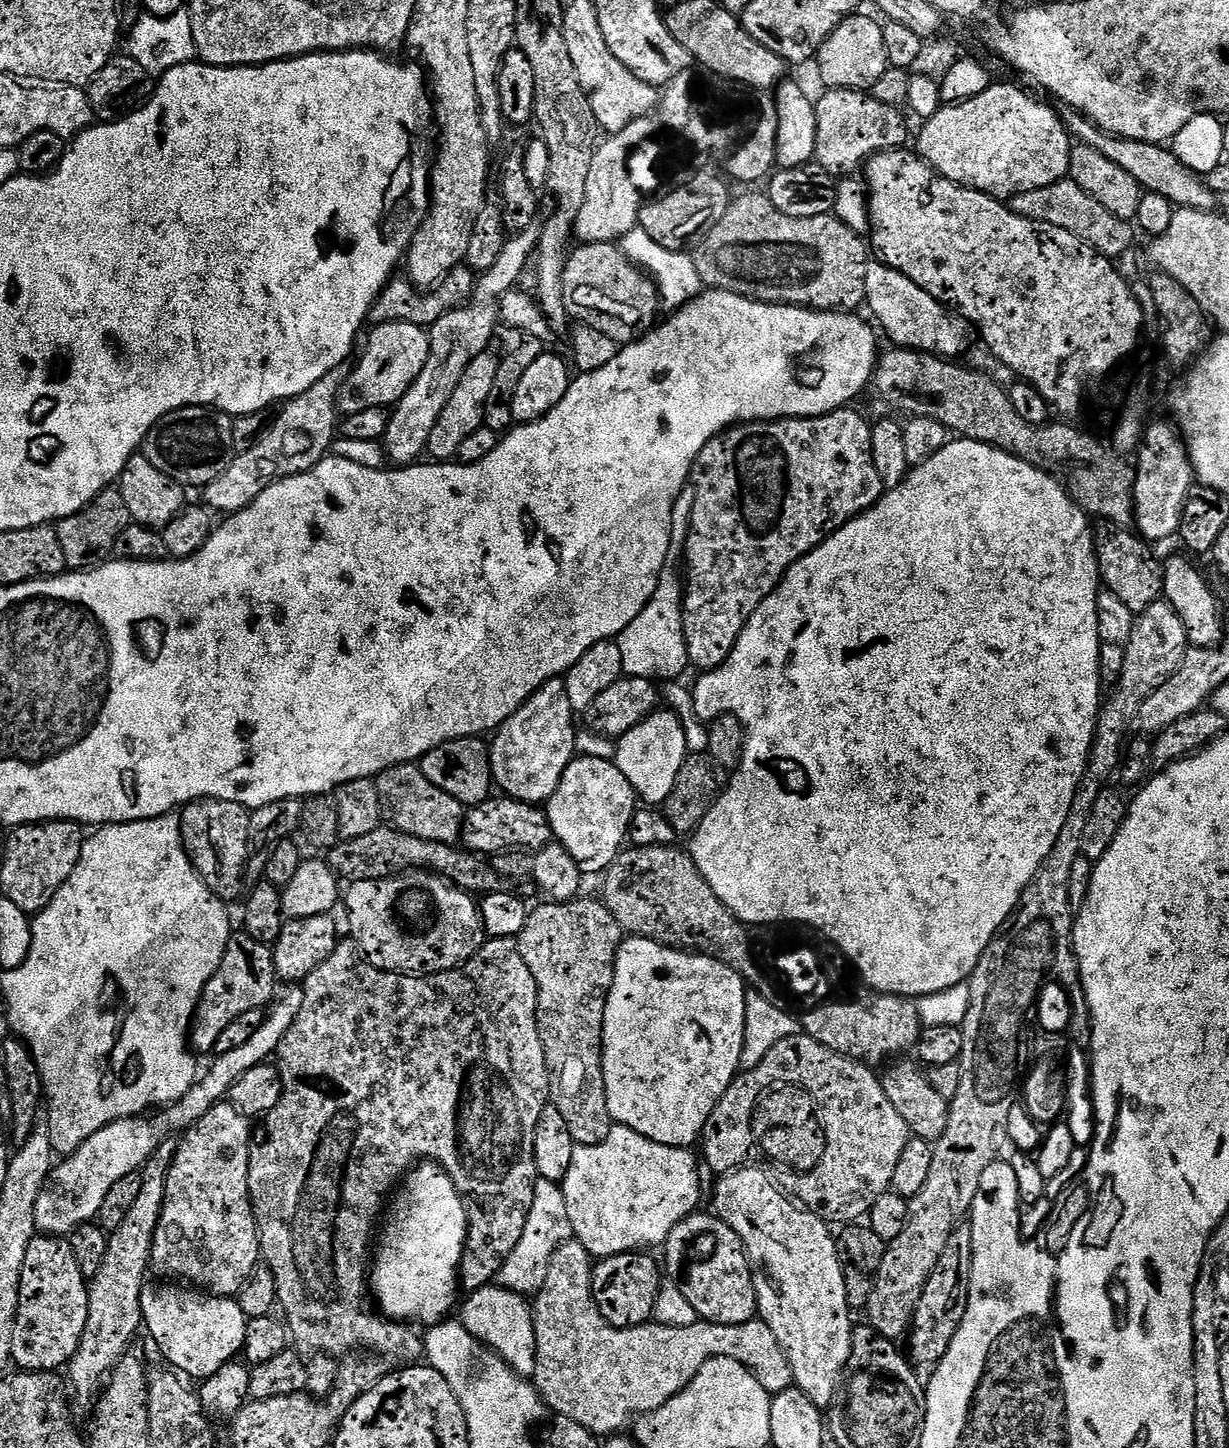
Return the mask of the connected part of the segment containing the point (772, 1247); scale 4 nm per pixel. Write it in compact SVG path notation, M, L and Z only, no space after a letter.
M745 1166L723 1173L717 1179L720 1181L716 1184L714 1212L722 1222L726 1222L726 1226L730 1226L730 1230L734 1230L734 1234L738 1234L738 1238L742 1238L756 1291L756 1311L759 1319L774 1330L774 1338L778 1338L778 1346L782 1346L784 1357L788 1359L795 1387L806 1394L814 1406L827 1410L848 1367L854 1327L854 1312L846 1298L846 1282L836 1249L836 1236L831 1232L829 1221L808 1211L781 1189L780 1193L764 1171L760 1166Z

